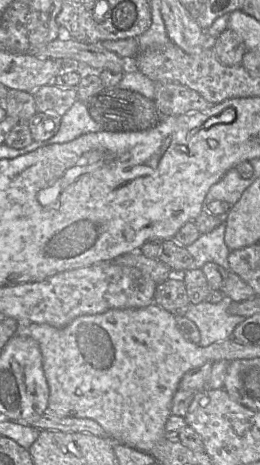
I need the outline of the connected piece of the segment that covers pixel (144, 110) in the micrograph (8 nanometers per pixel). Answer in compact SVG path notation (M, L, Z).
M117 86L104 88L84 103L101 129L111 132L148 130L163 118L153 99Z

